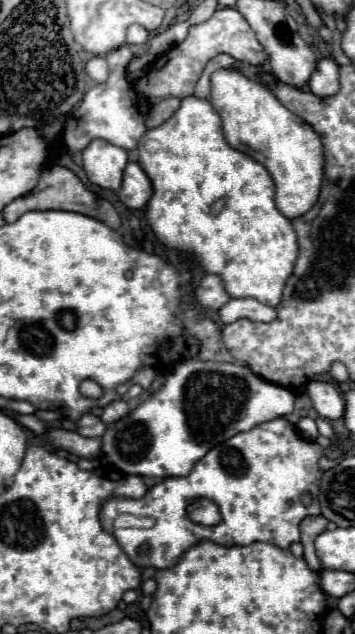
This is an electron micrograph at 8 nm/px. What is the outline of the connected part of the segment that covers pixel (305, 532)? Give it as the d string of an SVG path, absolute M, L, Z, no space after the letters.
M316 515L316 517L306 517L302 523L300 523L300 531L302 531L302 545L304 545L304 561L308 563L308 567L312 571L320 571L322 569L322 563L320 559L316 557L314 553L314 539L326 531L326 525L328 525L328 519L322 517L322 515Z

